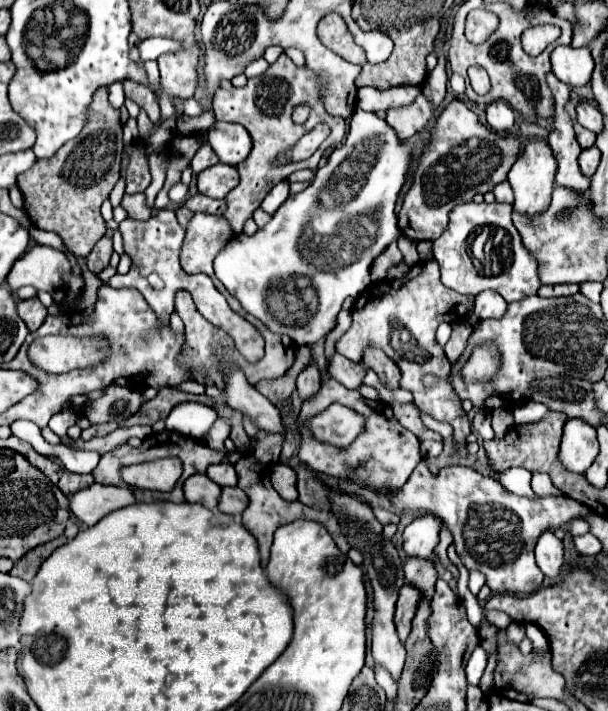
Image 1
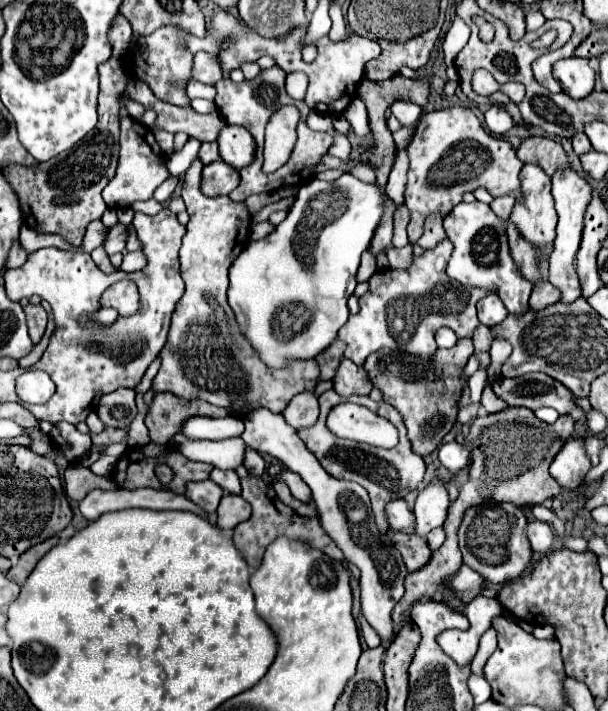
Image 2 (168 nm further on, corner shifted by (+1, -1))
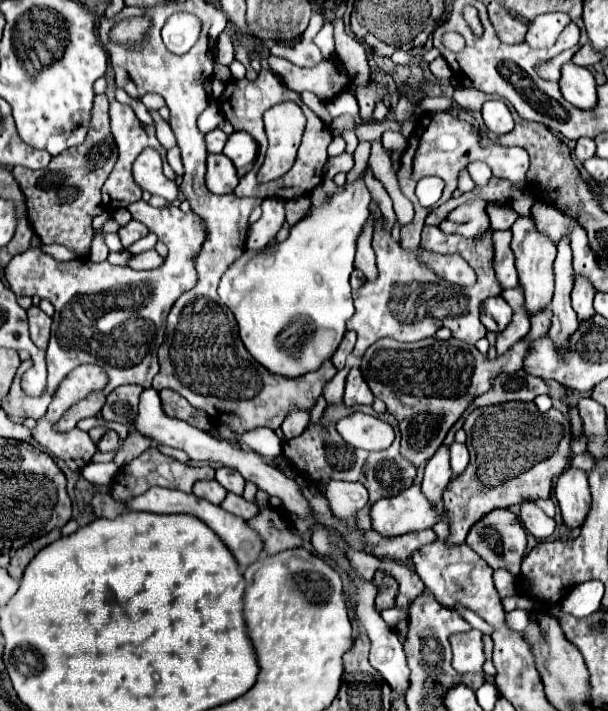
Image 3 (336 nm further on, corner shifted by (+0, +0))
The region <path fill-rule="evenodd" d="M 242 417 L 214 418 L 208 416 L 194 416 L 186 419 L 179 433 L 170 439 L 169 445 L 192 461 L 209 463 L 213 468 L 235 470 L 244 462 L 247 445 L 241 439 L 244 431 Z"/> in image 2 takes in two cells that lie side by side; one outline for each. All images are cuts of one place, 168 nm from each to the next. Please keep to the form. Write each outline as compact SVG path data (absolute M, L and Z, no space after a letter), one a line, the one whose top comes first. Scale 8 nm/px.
M194 416L186 419L179 432L185 439L202 441L241 437L244 429L242 417Z
M180 432L170 439L169 445L174 446L187 459L209 463L213 468L223 470L235 470L243 464L247 449L241 437L191 441L180 435Z

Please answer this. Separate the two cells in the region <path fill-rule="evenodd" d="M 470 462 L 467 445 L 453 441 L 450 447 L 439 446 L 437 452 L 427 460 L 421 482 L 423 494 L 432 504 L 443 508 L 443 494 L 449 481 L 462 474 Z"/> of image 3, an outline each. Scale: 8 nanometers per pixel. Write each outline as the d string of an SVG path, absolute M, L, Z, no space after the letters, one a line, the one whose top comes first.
M453 441L450 445L450 464L454 476L462 474L470 462L467 445Z
M439 446L437 452L427 460L421 482L423 494L432 504L443 508L443 494L451 478L454 478L450 464L450 447Z

